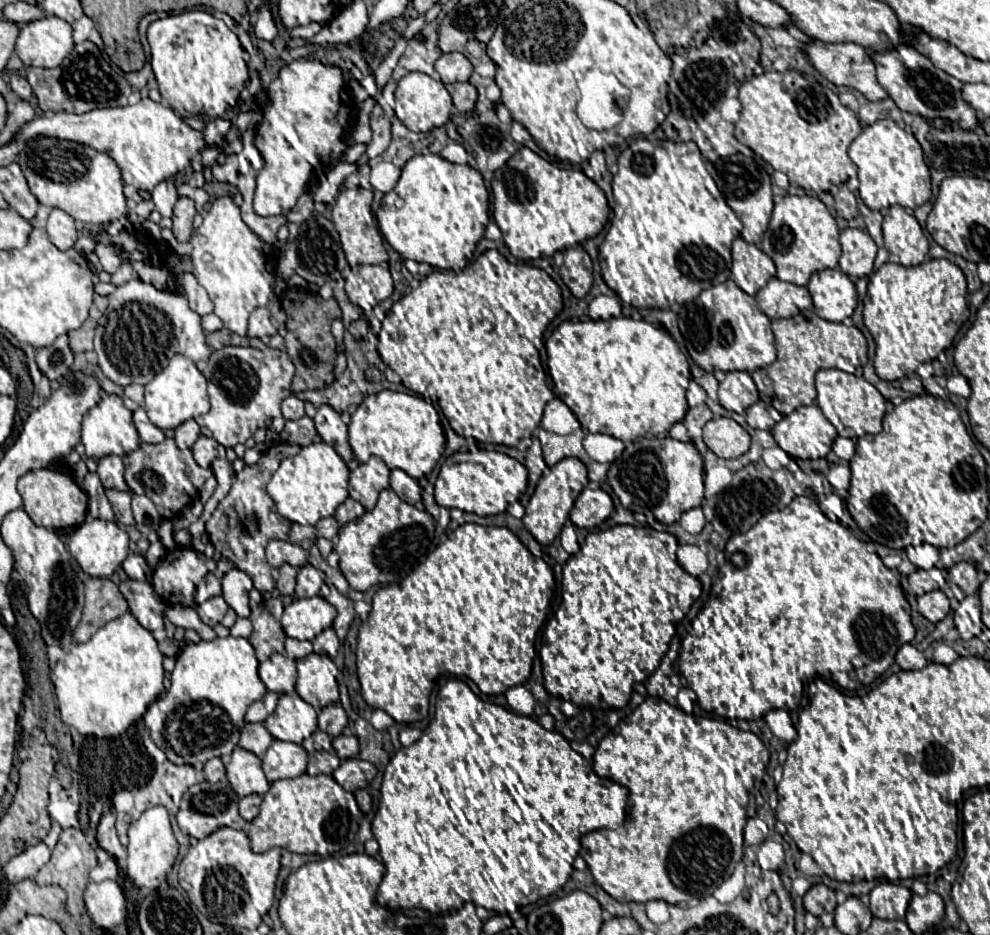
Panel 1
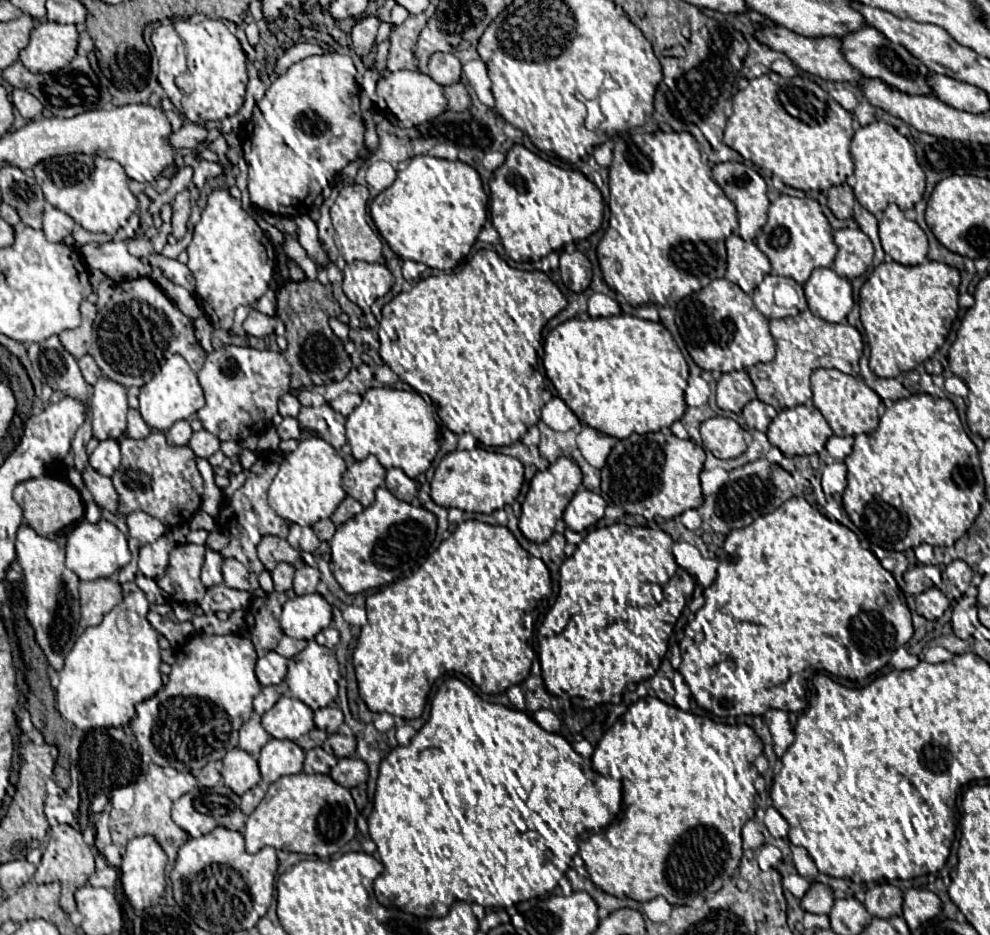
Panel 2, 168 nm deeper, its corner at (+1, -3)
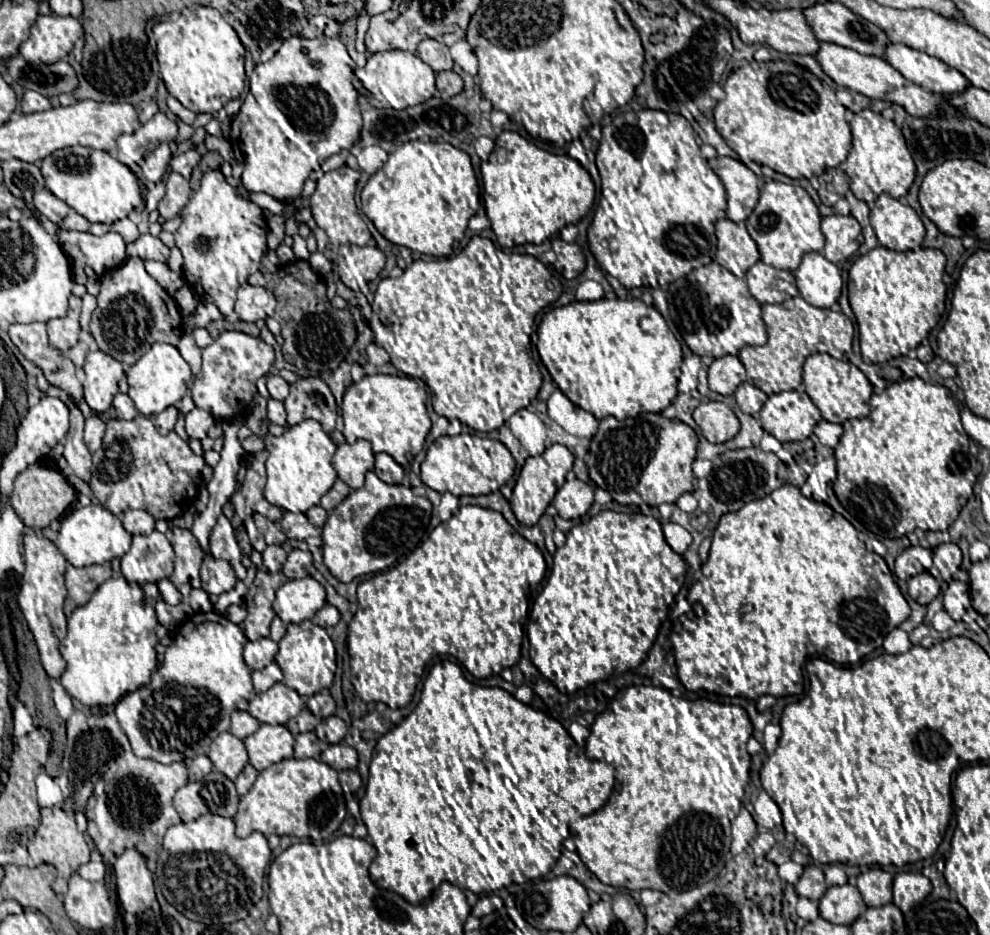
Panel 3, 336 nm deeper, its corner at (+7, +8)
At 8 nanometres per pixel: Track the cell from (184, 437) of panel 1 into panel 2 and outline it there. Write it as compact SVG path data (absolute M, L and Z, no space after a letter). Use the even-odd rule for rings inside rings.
M176 421L166 433L166 441L170 445L186 445L190 441L190 435L192 435L190 423L188 421Z

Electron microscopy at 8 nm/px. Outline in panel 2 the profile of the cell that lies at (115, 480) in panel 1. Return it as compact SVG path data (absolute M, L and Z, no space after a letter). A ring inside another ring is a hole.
M112 439L100 441L100 445L94 449L94 453L90 455L88 461L100 475L110 477L118 469L118 463L120 463L120 447L118 447L118 443L112 441Z

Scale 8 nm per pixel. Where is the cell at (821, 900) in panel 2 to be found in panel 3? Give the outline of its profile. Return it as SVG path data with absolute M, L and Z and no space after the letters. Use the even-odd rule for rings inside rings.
M808 864L796 884L796 894L810 898L810 900L820 900L820 896L824 896L826 890L828 890L828 886L824 882L824 872L818 866Z

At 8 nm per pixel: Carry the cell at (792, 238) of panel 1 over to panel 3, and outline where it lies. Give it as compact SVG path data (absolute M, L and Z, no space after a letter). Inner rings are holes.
M770 180L762 188L760 200L746 220L746 228L754 238L754 242L758 244L764 264L794 272L800 266L804 254L820 252L824 248L826 240L824 234L820 232L820 222L822 222L820 212L810 194L802 186L788 186Z

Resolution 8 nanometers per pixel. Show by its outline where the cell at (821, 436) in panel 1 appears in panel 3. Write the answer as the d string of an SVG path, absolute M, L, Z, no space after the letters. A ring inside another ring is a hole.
M790 390L772 394L760 410L760 424L762 428L772 434L780 442L798 442L806 440L808 436L776 436L776 422L810 422L810 430L822 420L820 410L812 404L806 392Z

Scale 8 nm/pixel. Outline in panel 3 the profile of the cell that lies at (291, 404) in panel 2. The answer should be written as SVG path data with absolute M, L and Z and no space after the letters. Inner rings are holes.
M272 374L268 380L266 380L266 386L268 386L268 392L274 400L286 400L288 396L288 382L280 376L280 374Z

